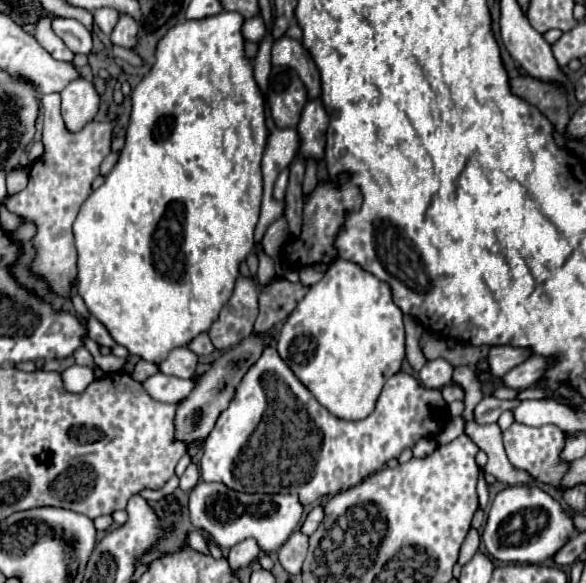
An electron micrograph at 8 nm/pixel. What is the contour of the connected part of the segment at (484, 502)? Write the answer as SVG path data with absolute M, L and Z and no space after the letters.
M482 468L479 471L479 478L477 483L479 507L485 510L489 505L489 486L485 480L485 474Z

